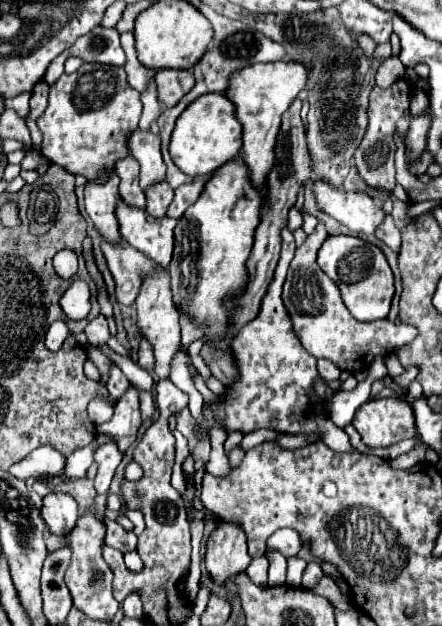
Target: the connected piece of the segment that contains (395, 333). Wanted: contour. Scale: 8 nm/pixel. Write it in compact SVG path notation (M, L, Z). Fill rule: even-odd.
M319 220L315 232L309 234L305 244L295 250L287 280L283 284L283 302L293 320L295 334L299 336L303 348L309 354L313 354L315 358L327 358L339 370L357 374L361 370L369 370L375 356L387 358L401 346L411 344L417 336L417 328L403 322L391 322L387 318L373 322L355 320L345 308L337 286L327 278L327 274L315 262L317 250L325 242L325 238L327 238L327 230L325 224Z

